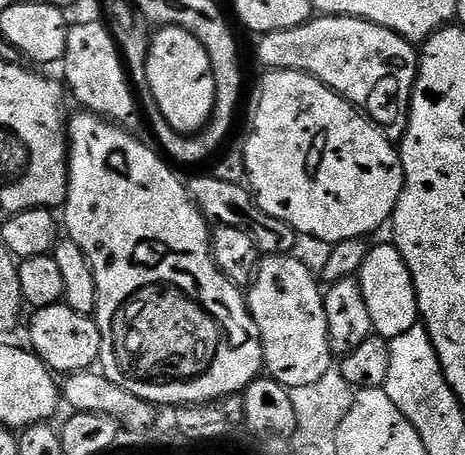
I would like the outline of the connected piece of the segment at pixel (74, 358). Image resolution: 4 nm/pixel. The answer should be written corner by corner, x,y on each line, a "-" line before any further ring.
63,303
42,307
31,315
32,322
28,325
31,352
42,358
53,374
87,373
99,362
102,335
92,317
78,315
78,311

